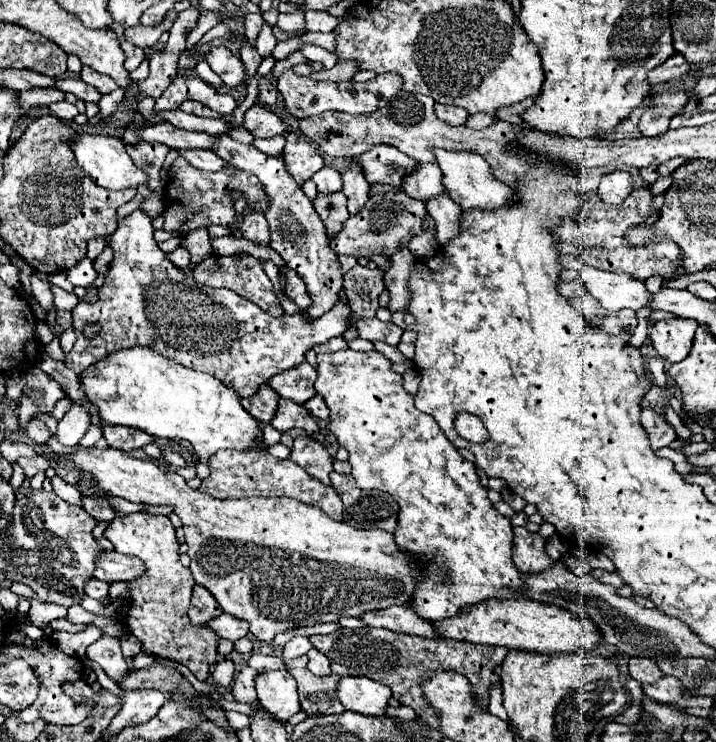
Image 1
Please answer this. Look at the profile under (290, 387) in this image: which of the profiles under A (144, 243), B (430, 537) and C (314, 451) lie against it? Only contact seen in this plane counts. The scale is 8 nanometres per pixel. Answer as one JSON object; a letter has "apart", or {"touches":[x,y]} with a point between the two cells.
{"A":{"touches":[284,371]},"B":{"touches":[314,381]},"C":"apart"}

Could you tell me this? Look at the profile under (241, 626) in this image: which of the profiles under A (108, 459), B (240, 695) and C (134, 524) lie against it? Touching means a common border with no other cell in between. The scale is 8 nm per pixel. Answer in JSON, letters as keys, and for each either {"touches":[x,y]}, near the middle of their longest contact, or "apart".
{"A":{"touches":[239,619]},"B":"apart","C":{"touches":[213,631]}}

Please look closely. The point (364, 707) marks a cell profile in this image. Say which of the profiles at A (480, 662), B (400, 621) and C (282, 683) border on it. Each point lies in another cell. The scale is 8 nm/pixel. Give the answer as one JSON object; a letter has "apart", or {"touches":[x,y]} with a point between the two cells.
{"A":{"touches":[371,680]},"B":"apart","C":"apart"}

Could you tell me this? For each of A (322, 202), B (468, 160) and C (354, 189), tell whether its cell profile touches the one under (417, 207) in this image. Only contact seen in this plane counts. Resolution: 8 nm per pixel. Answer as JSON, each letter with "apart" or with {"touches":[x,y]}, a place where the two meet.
{"A":{"touches":[340,228]},"B":"apart","C":{"touches":[362,207]}}

